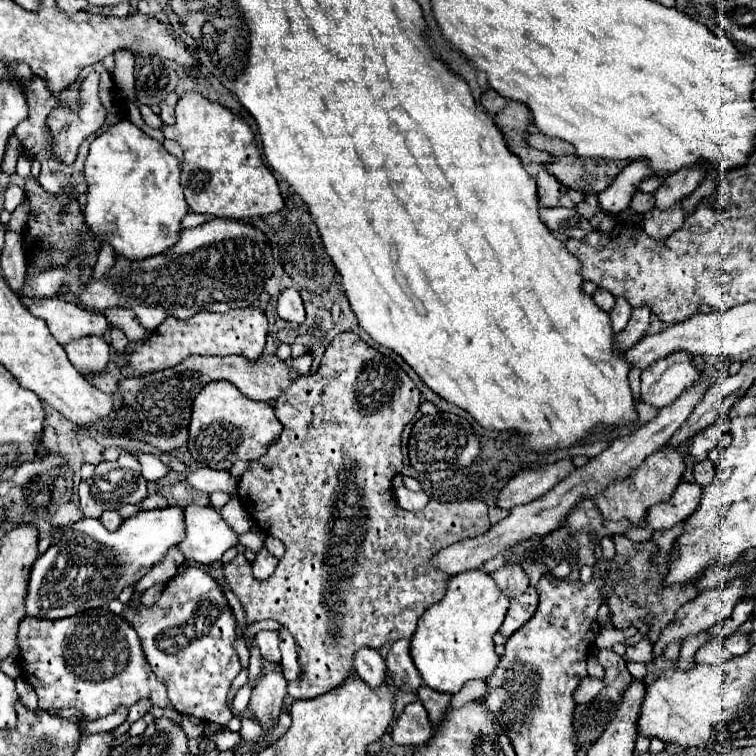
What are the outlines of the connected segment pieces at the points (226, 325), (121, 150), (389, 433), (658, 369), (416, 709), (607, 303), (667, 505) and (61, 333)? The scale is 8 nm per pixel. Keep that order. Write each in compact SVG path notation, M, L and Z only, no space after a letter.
M244 307L228 313L196 313L190 319L168 317L148 339L134 343L128 351L128 367L134 371L150 373L166 367L174 367L188 355L244 355L248 359L258 359L264 351L268 333L268 319L264 311L256 307Z
M122 119L90 143L84 177L88 183L84 221L100 243L108 241L114 247L116 255L124 255L128 259L146 259L164 253L176 243L180 219L188 213L188 205L180 187L180 163L162 147L162 143L148 137L132 121Z
M340 333L326 347L318 371L314 371L312 375L296 379L276 399L274 411L276 411L276 417L280 419L280 423L284 425L284 431L280 435L278 443L274 443L264 457L252 461L250 469L240 477L238 495L242 497L244 509L250 511L252 519L260 527L266 527L268 533L272 533L274 537L278 537L286 545L286 553L280 557L276 571L266 581L260 581L260 579L256 579L252 575L252 565L248 563L248 559L244 555L236 555L230 563L224 563L222 569L224 569L224 577L226 577L226 583L230 585L232 593L244 605L246 623L256 623L256 621L262 621L262 619L276 619L278 623L284 623L284 627L288 627L288 631L292 633L297 645L298 661L301 665L301 673L298 675L298 679L294 679L292 683L288 683L288 695L294 697L294 699L312 699L312 697L318 697L318 695L330 691L332 687L338 687L348 675L354 673L352 657L354 657L354 653L360 647L380 649L388 641L398 641L402 637L412 637L420 615L430 605L438 603L444 597L446 581L450 577L450 575L446 575L446 573L442 573L438 569L428 569L426 561L436 551L440 551L440 549L444 549L444 547L448 547L448 545L452 545L456 541L462 541L466 537L484 535L490 529L488 507L486 507L486 503L482 499L464 499L464 501L454 501L454 503L442 503L442 501L430 499L430 503L422 511L404 511L404 509L400 509L396 505L394 491L392 491L392 477L402 471L400 435L402 435L402 429L416 417L418 405L420 405L420 391L418 391L418 387L414 385L414 381L406 375L406 371L396 361L392 361L388 355L382 355L378 349L370 347L356 333Z
M680 351L676 355L660 359L642 371L642 401L658 409L670 405L696 379L698 371L692 365L690 353Z
M416 701L404 707L402 715L394 721L390 729L392 741L396 745L422 745L432 737L432 725L426 709Z
M596 289L594 295L592 295L592 299L594 299L594 303L596 303L602 311L610 311L612 305L614 305L614 297L612 297L608 291L604 291L604 289Z
M680 483L668 501L656 503L648 509L646 523L654 531L672 529L676 523L688 519L700 503L702 487L698 483Z
M60 297L32 299L28 303L28 311L34 317L40 317L46 321L50 333L60 345L66 345L68 341L84 335L104 335L108 327L102 313L88 311Z

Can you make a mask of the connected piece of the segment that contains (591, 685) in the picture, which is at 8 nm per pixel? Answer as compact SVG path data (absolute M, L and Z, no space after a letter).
M586 677L586 679L582 679L580 687L576 689L574 699L576 699L576 703L586 703L586 701L594 699L602 689L604 689L604 681L602 679L598 679L598 677Z

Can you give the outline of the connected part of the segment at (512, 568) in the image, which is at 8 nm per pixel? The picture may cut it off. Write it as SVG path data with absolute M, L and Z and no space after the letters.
M506 563L504 567L492 573L498 587L510 597L510 609L498 633L494 635L496 645L504 645L508 637L520 629L538 607L538 591L526 577L524 569L518 563Z

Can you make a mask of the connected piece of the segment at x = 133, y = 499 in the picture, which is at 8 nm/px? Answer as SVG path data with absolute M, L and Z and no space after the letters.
M124 453L116 461L104 461L96 467L94 477L80 483L80 507L86 517L100 517L106 509L118 509L124 503L138 505L146 497L146 479L140 473L140 463Z

